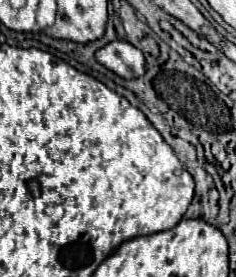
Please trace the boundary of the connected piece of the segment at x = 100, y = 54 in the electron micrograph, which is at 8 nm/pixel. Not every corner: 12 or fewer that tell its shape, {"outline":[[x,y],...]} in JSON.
{"outline":[[123,39],[95,59],[123,79],[145,73],[143,53]]}

